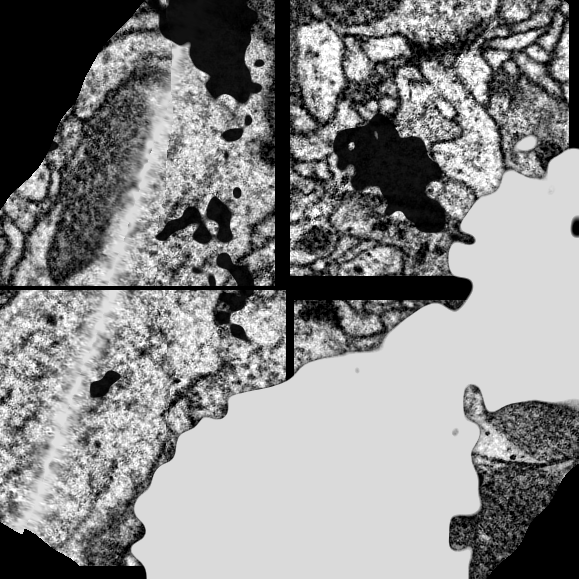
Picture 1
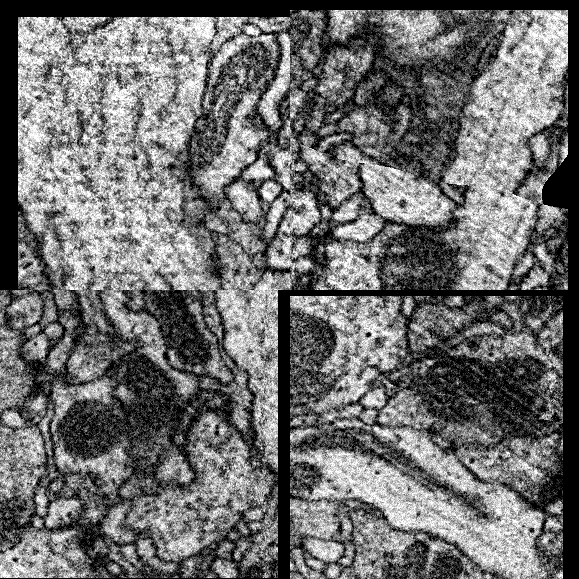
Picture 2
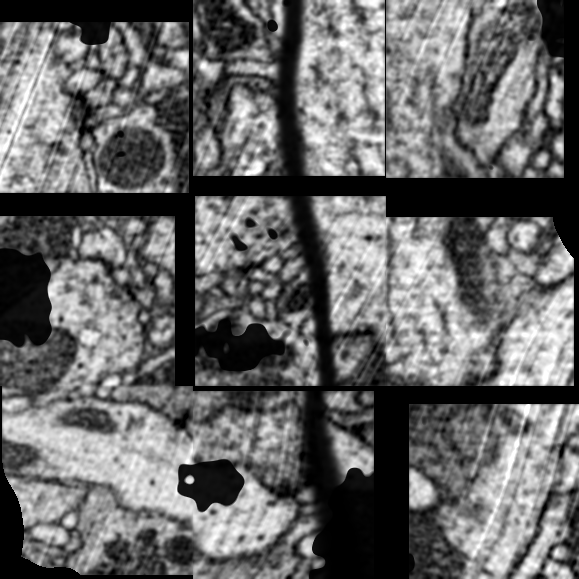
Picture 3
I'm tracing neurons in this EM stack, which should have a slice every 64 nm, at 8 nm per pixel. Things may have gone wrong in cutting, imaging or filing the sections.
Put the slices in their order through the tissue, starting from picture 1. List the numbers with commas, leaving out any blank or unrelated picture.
1, 3, 2

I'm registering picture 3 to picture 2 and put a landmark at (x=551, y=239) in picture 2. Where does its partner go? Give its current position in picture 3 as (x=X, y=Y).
(x=554, y=549)

